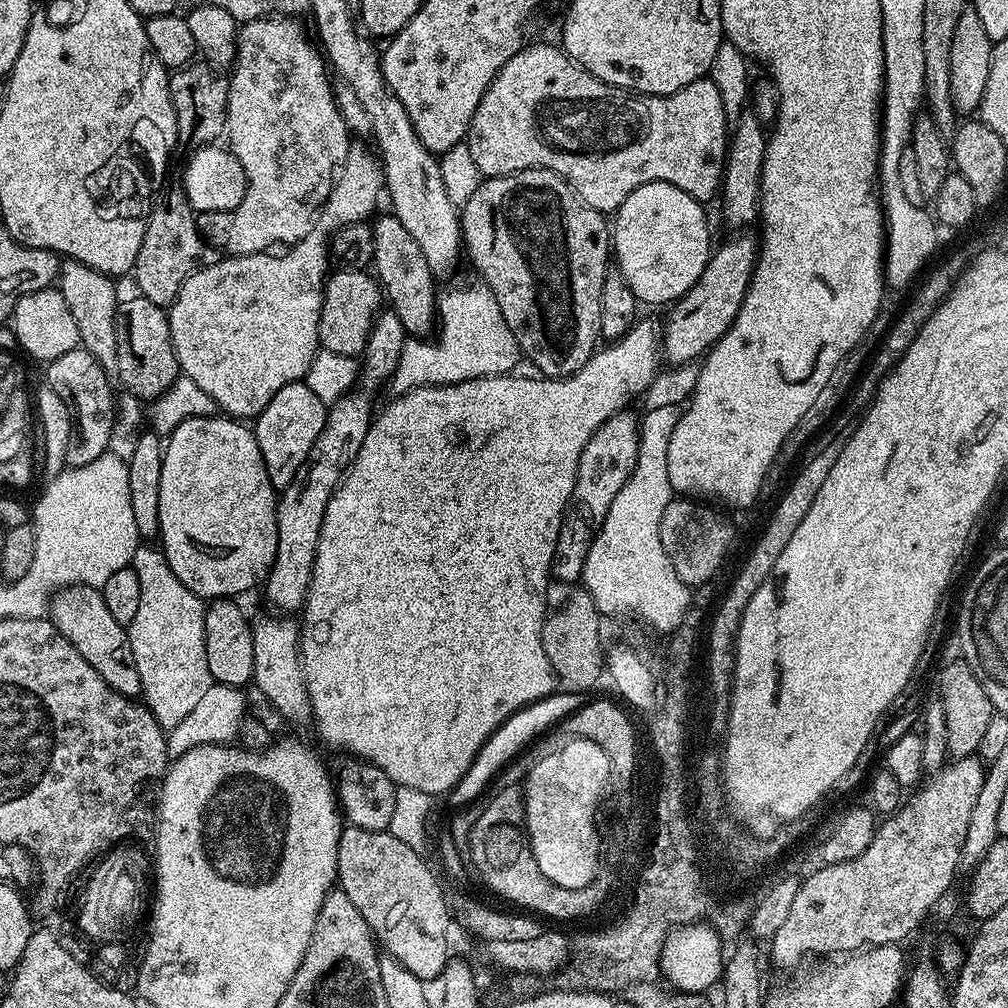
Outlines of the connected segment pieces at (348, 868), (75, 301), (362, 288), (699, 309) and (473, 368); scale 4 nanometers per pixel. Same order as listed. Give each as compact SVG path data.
M351 826L345 827L340 833L338 842L338 866L336 874L338 887L354 902L358 914L366 918L373 937L378 941L379 947L387 955L392 956L410 974L414 974L425 982L440 978L450 961L448 954L448 922L450 923L450 904L444 901L444 892L436 881L434 873L428 869L425 857L419 852L410 850L406 842L394 838L394 834L362 830Z
M68 258L61 263L58 287L62 298L66 298L66 306L70 306L70 314L74 314L74 322L78 326L82 347L104 367L105 372L116 371L118 362L118 342L116 341L116 306L118 295L113 277L104 276L98 270L86 266L82 262Z
M333 271L327 277L318 322L318 334L323 351L356 358L363 353L372 323L376 321L377 312L381 311L382 289L375 275L369 274L367 271L339 271Z
M748 234L733 235L733 240L726 241L717 252L715 249L700 281L667 309L668 321L662 324L662 356L669 365L699 361L734 322L752 281L758 255L757 241L744 235Z
M483 282L460 284L438 296L438 332L440 344L427 344L424 338L405 339L402 358L390 381L393 393L408 392L411 388L428 388L432 384L457 384L483 376L502 376L512 368L522 353L494 294Z

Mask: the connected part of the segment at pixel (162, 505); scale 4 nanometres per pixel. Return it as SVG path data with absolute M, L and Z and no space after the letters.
M224 414L214 416L203 416L202 418L186 418L182 426L167 433L166 443L162 451L162 482L158 486L158 518L160 519L160 530L158 533L158 544L162 549L166 562L177 576L182 586L186 586L196 596L211 602L221 598L240 598L243 592L256 588L268 579L268 572L272 569L272 563L278 550L278 522L276 521L276 501L278 499L277 489L273 488L270 478L266 474L266 466L262 462L262 450L258 450L256 433L247 423L236 418L229 418Z

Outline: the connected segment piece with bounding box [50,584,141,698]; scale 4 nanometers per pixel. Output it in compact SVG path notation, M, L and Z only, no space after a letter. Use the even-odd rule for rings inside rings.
M74 584L71 588L61 588L50 601L50 619L52 625L98 670L98 674L118 694L129 698L141 695L138 670L128 647L128 633L125 625L119 624L110 615L101 589L91 588L85 584Z

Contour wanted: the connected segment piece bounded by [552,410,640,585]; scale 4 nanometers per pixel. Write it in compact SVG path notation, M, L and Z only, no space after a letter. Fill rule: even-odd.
M632 410L615 412L586 442L586 450L578 458L578 474L574 482L572 497L568 500L568 511L564 514L562 530L558 534L558 546L552 559L552 576L564 584L575 585L583 577L586 554L590 550L600 523L610 512L610 502L618 496L618 490L628 481L638 458L640 422Z

